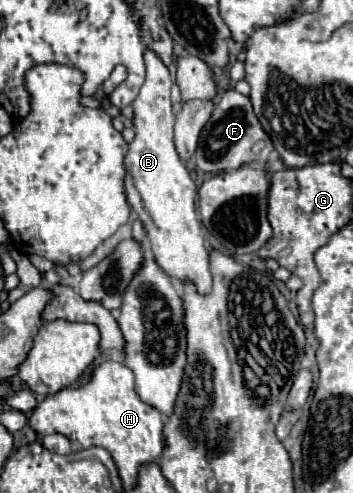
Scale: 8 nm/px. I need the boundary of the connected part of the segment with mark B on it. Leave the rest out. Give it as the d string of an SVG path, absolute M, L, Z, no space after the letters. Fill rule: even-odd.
M146 51L144 59L146 81L132 103L136 137L126 155L128 203L148 231L156 263L178 281L192 281L200 293L208 293L212 289L212 275L208 267L208 249L204 247L196 215L196 185L174 147L174 113L170 103L172 79L156 53Z

